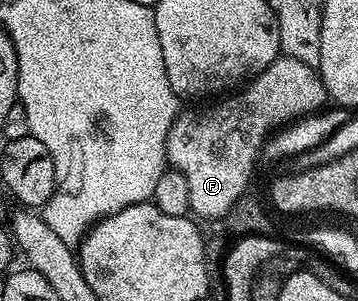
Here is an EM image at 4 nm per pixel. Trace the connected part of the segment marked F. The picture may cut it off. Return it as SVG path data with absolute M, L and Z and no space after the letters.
M279 55L278 59L272 61L263 72L253 77L250 86L243 96L227 95L222 98L227 100L222 100L219 104L210 104L207 108L194 108L191 112L179 111L178 117L172 122L172 130L168 130L166 159L173 171L184 174L184 179L188 182L190 212L195 217L225 217L231 206L242 196L247 195L249 188L246 187L250 184L254 163L259 163L262 146L271 133L275 133L283 126L291 125L303 116L325 109L328 104L326 87L318 75L317 68L304 66L304 62L296 62L296 58Z

